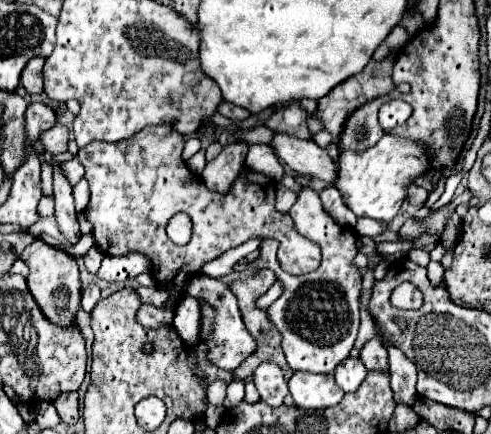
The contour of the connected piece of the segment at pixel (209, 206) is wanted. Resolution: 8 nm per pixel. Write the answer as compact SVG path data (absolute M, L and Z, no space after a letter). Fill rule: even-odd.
M147 126L127 140L111 144L91 142L77 152L91 186L91 200L85 208L85 216L93 224L93 238L103 254L145 254L151 262L157 286L169 290L173 296L169 306L183 296L187 280L193 278L203 264L249 238L277 240L278 261L289 274L313 272L319 266L319 246L297 234L293 220L275 210L275 180L243 168L227 194L209 192L181 160L181 148L181 134L173 128ZM177 212L185 212L193 222L193 236L187 246L173 244L165 232L167 222Z

